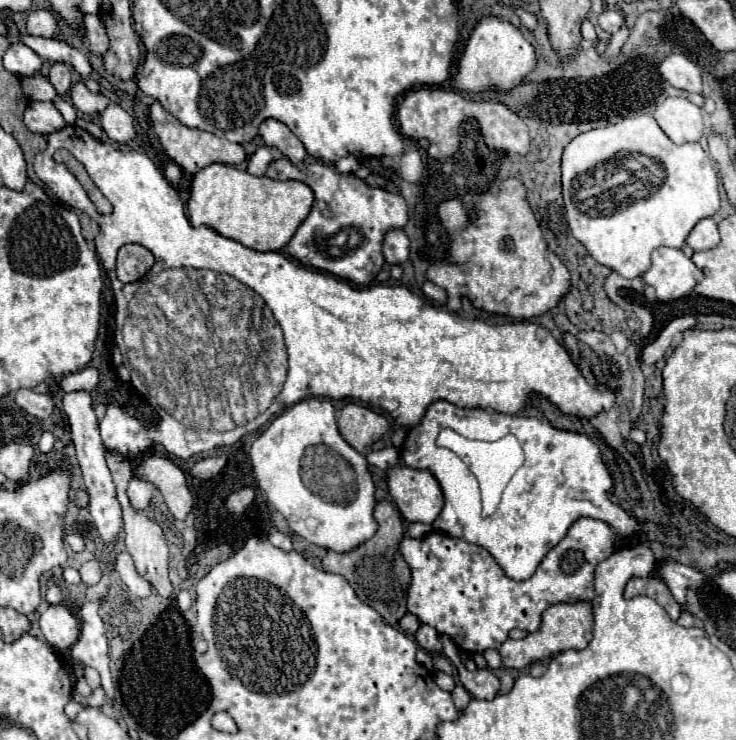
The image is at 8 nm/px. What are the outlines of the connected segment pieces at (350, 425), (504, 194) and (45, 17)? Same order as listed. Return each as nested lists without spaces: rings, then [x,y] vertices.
[[[348,403],[342,407],[338,417],[340,435],[358,451],[362,453],[368,445],[378,441],[388,431],[388,421],[384,415],[374,413],[368,407]]]
[[[516,177],[506,179],[496,193],[492,193],[492,189],[484,193],[468,191],[462,197],[442,201],[438,205],[438,219],[450,235],[450,247],[444,261],[436,261],[428,267],[426,279],[446,291],[448,295],[446,307],[450,311],[458,311],[460,299],[468,297],[476,309],[526,321],[542,317],[544,313],[554,309],[564,295],[570,293],[570,273],[566,265],[560,261],[560,257],[556,257],[556,253],[550,251],[540,231],[534,209],[528,205],[526,185],[520,179]]]
[[[32,11],[26,19],[26,33],[34,37],[60,39],[62,31],[58,27],[58,19],[52,11]]]

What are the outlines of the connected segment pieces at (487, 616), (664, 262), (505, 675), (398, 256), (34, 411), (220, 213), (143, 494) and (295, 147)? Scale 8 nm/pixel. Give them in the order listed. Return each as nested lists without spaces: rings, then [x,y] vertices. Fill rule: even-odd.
[[[580,517],[572,523],[566,537],[554,549],[550,549],[550,553],[544,557],[544,561],[530,579],[514,581],[502,571],[502,567],[494,561],[494,557],[484,547],[466,543],[462,539],[450,537],[440,531],[432,531],[422,539],[404,535],[400,539],[398,549],[404,561],[408,561],[412,573],[412,581],[408,585],[406,609],[408,613],[416,615],[420,623],[432,625],[438,633],[448,635],[456,643],[456,647],[464,653],[484,653],[488,649],[500,649],[500,645],[508,639],[510,629],[522,629],[526,633],[538,631],[540,615],[550,605],[592,601],[596,563],[604,561],[614,553],[614,539],[616,539],[614,529],[604,521],[592,517]]]
[[[660,247],[652,253],[652,267],[642,279],[654,287],[660,301],[672,301],[686,297],[702,279],[702,273],[682,249]]]
[[[496,669],[494,675],[498,675],[498,679],[500,679],[500,683],[502,683],[500,693],[508,693],[508,691],[512,689],[512,685],[514,685],[514,677],[512,677],[512,673],[506,671],[506,669]]]
[[[388,231],[382,243],[382,253],[384,259],[390,265],[402,265],[408,261],[408,237],[404,235],[404,231]]]
[[[18,389],[14,401],[16,401],[16,405],[20,405],[20,409],[24,409],[26,413],[30,413],[32,417],[38,417],[38,419],[48,417],[54,409],[54,401],[50,395],[40,395],[30,389]]]
[[[212,163],[200,169],[190,187],[188,217],[194,227],[206,225],[222,237],[256,251],[280,251],[312,209],[314,193],[302,181],[274,181],[254,177],[232,165]]]
[[[132,477],[130,483],[128,483],[128,499],[130,499],[132,507],[138,509],[138,511],[140,511],[140,509],[146,509],[146,507],[150,505],[152,491],[154,491],[154,485],[152,485],[152,483]]]
[[[266,119],[260,125],[260,137],[268,147],[276,147],[278,151],[282,151],[294,165],[304,161],[306,157],[306,149],[302,141],[284,123],[276,119]]]

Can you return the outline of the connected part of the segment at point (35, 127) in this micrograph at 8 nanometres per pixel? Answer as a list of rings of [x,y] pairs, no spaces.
[[[30,103],[24,111],[24,125],[28,125],[32,133],[50,135],[64,129],[66,121],[52,103]]]

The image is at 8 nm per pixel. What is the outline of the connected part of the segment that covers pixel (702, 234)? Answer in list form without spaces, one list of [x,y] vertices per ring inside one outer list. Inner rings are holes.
[[[706,217],[694,225],[692,233],[686,239],[686,245],[692,247],[694,251],[704,251],[704,249],[716,247],[718,241],[720,241],[720,235],[716,229],[716,221],[712,217]]]

